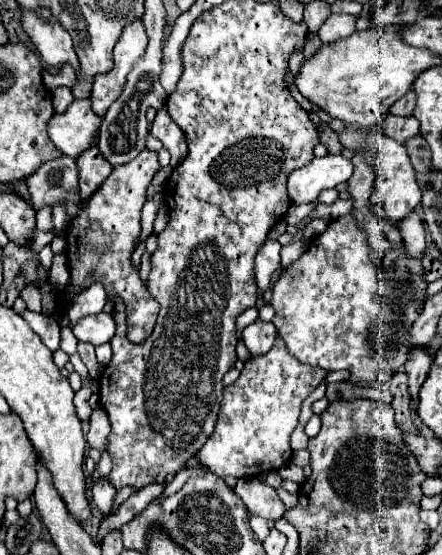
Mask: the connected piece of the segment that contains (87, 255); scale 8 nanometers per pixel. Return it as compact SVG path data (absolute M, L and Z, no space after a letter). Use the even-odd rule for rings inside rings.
M144 151L132 163L112 167L108 179L96 189L96 193L80 201L78 215L68 225L68 263L70 263L70 285L94 285L96 281L104 285L108 299L120 297L124 301L127 335L133 343L141 343L152 333L160 305L150 295L148 287L138 275L138 267L132 265L132 253L136 249L136 241L142 233L140 211L146 201L146 189L160 169L158 155L152 151Z

